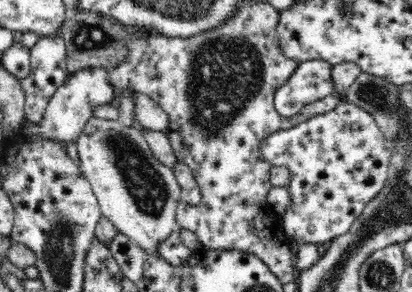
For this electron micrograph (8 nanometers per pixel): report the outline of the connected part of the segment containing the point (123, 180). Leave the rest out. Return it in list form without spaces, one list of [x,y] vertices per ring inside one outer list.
[[[95,115],[90,117],[76,140],[76,148],[80,160],[78,165],[80,172],[92,187],[101,214],[108,218],[120,233],[124,233],[129,240],[138,244],[140,249],[156,256],[157,245],[178,230],[176,208],[182,200],[180,200],[180,187],[174,171],[152,154],[140,126],[136,124],[127,126],[125,122],[119,120],[112,122]]]

